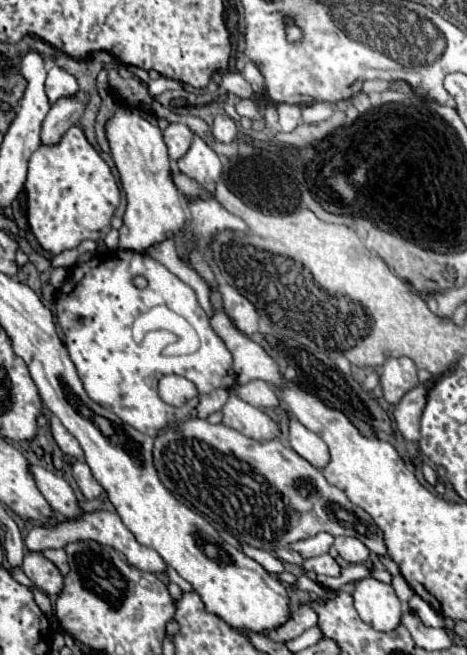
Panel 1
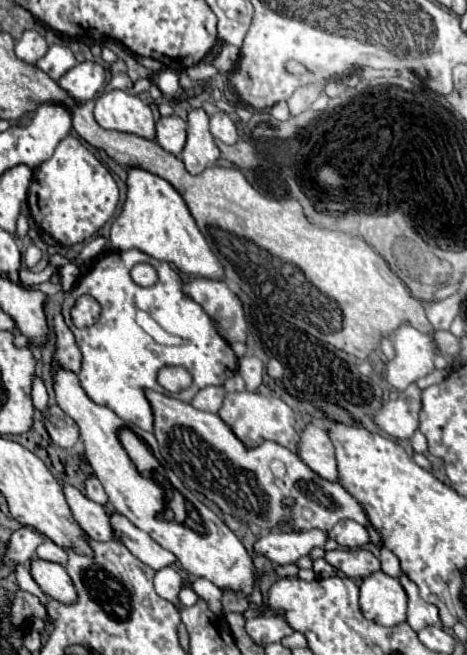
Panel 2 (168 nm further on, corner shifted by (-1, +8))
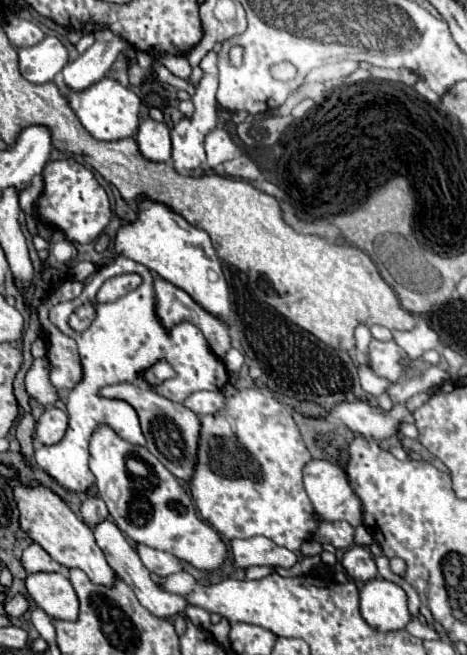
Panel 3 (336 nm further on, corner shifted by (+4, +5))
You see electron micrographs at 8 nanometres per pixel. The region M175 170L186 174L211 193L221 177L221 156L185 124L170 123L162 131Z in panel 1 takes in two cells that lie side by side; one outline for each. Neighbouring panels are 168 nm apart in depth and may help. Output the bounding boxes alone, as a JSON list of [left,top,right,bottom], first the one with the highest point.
[[162,123,194,163],[174,134,221,193]]

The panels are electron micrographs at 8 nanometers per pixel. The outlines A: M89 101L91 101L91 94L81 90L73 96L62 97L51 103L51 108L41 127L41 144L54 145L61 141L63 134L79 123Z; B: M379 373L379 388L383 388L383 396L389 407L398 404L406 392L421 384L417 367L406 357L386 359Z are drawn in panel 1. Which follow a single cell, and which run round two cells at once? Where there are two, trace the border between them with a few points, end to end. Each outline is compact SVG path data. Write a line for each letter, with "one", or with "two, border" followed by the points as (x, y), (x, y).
A: one
B: one

